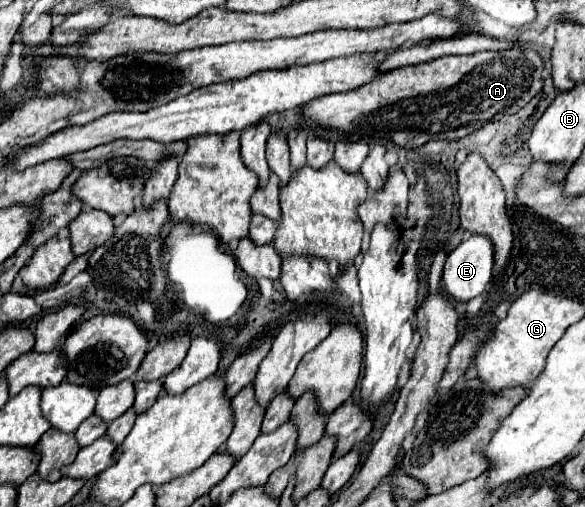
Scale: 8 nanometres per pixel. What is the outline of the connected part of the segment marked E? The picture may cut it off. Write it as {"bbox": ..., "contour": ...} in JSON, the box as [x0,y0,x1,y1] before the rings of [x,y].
{"bbox":[444,234,494,302],"contour":[[[472,234],[468,240],[464,240],[456,250],[452,250],[444,264],[444,290],[448,296],[468,302],[470,298],[482,294],[488,284],[494,280],[494,244],[484,234]]]}

